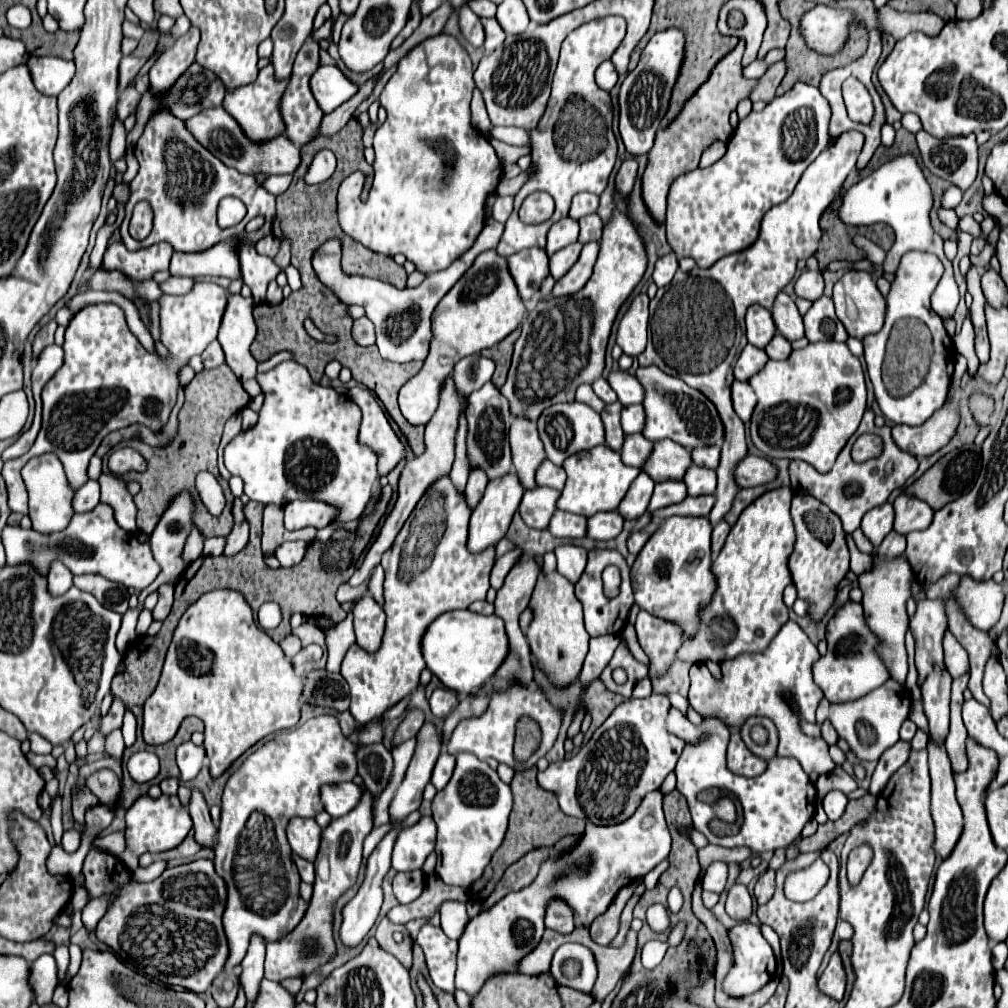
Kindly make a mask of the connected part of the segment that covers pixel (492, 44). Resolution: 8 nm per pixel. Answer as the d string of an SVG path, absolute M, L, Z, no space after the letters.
M483 18L483 26L485 26L485 50L487 54L491 54L495 48L499 48L503 42L505 42L505 32L503 28L499 26L499 22L493 18L493 20L485 20Z

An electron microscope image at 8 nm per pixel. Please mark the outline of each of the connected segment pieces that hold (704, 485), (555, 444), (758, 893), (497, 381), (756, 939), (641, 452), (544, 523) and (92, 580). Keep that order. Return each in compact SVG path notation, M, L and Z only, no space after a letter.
M691 466L691 470L687 470L687 478L683 478L683 482L687 484L689 496L713 494L717 488L715 470L701 468L701 466Z
M569 402L569 404L555 404L543 410L537 422L541 440L545 444L547 458L561 466L569 456L581 452L581 450L591 450L595 446L605 444L605 430L603 430L603 420L601 414L595 412L591 406L581 404L581 402Z
M767 870L755 884L755 900L759 904L765 904L767 900L773 898L773 892L775 892L775 872Z
M515 330L515 334L509 334L499 346L493 346L489 350L483 352L485 358L491 358L495 362L495 374L491 378L491 382L501 388L505 384L507 378L507 370L511 364L511 354L513 354L513 342L519 338L519 330Z
M741 922L739 926L729 930L733 948L735 948L735 966L731 968L731 972L727 974L723 988L727 994L731 996L745 996L745 994L753 994L755 990L763 988L775 974L775 956L773 950L769 946L769 942L763 938L761 928L751 924L751 922Z
M631 434L631 436L625 436L621 458L627 466L641 468L649 460L651 452L653 452L653 444L647 438L643 438L643 434Z
M535 488L535 490L525 490L519 514L523 522L535 530L547 530L551 516L557 510L557 500L561 492L551 490L551 488Z
M85 574L83 578L73 578L73 584L83 592L91 592L107 610L125 614L129 608L129 590L119 582L111 582L103 576Z

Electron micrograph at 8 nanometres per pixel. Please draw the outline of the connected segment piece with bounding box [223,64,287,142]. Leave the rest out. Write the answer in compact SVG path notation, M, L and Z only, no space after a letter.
M267 64L259 72L255 82L241 86L239 90L233 90L233 92L227 90L227 96L223 100L223 108L227 112L231 112L231 116L235 116L235 120L239 124L243 124L243 130L247 130L247 134L251 134L251 138L255 138L255 142L279 136L279 134L285 132L285 126L283 126L283 120L281 120L281 114L277 110L277 104L279 104L279 100L285 92L285 86L287 86L287 82L277 82L275 76L273 76L273 66Z

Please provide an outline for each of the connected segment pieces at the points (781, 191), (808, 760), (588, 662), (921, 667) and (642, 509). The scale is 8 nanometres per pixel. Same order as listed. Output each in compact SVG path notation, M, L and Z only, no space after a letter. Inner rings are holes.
M795 84L787 94L777 96L761 112L751 112L743 118L733 132L727 152L709 168L697 168L681 174L671 184L667 196L666 237L673 252L683 258L689 256L699 268L711 268L719 258L741 252L755 242L755 232L765 212L785 202L795 190L807 166L827 148L827 126L831 118L829 102L821 96L819 88L811 84Z
M789 620L779 634L771 640L767 650L759 654L741 654L739 658L721 662L723 678L713 680L705 664L691 666L691 690L689 704L701 718L719 718L731 732L737 732L751 716L767 716L777 726L779 746L777 756L797 758L807 774L829 774L835 770L835 762L829 756L829 746L821 738L805 736L801 720L815 722L817 704L823 700L823 690L811 678L811 664L819 658L815 644L807 638L801 626ZM785 694L793 696L795 706L787 704Z
M599 636L589 640L589 652L581 670L583 684L589 684L593 678L597 678L603 672L607 662L613 658L613 652L617 646L619 646L617 636Z
M923 600L917 604L917 612L911 618L911 632L915 638L915 666L919 670L919 684L931 672L933 664L943 666L943 634L947 630L947 618L943 602Z
M641 472L639 478L631 484L627 498L623 498L623 502L619 506L619 514L623 514L625 520L637 520L639 516L643 516L647 512L653 488L655 488L655 482L651 478L647 478L645 472Z

